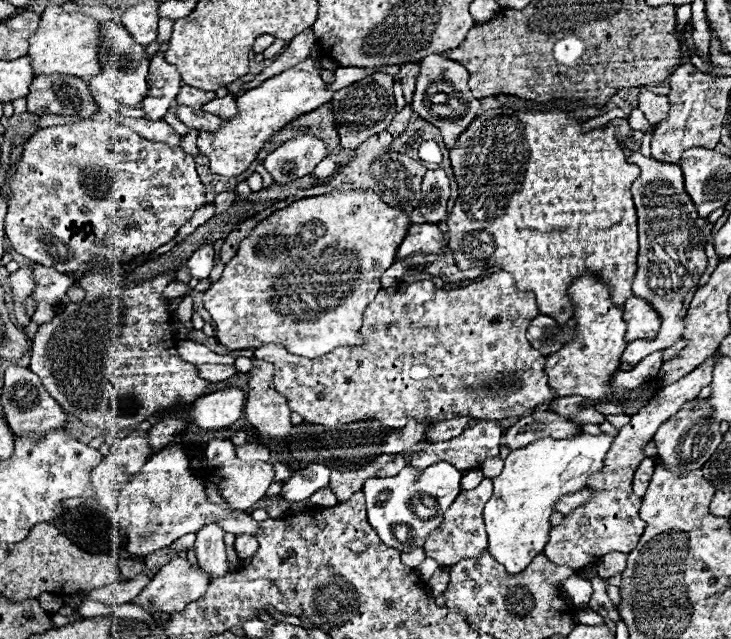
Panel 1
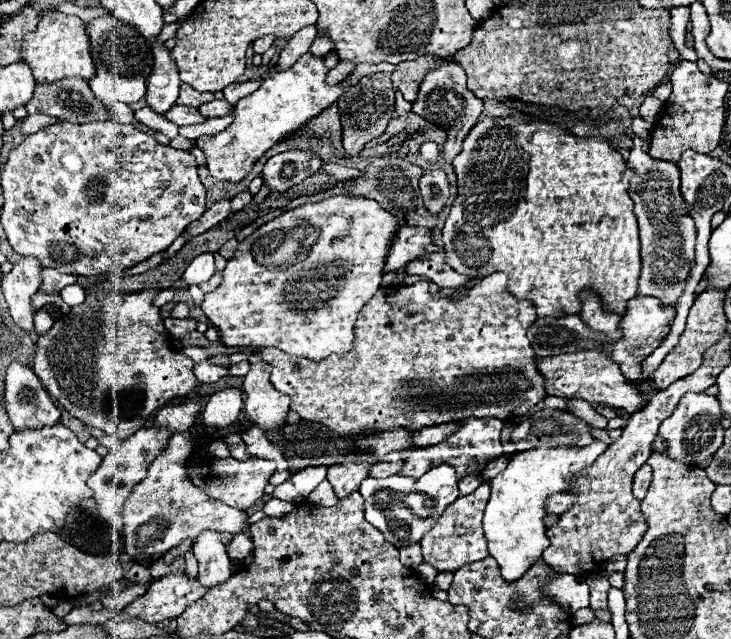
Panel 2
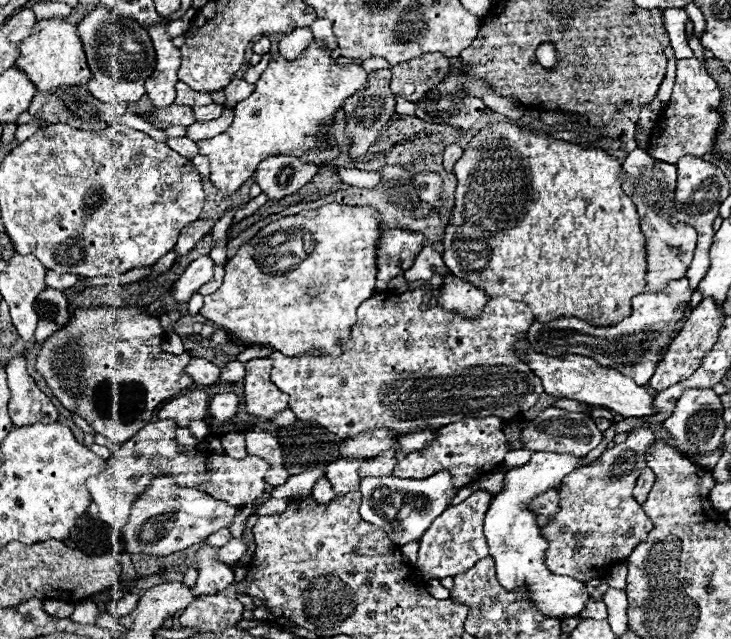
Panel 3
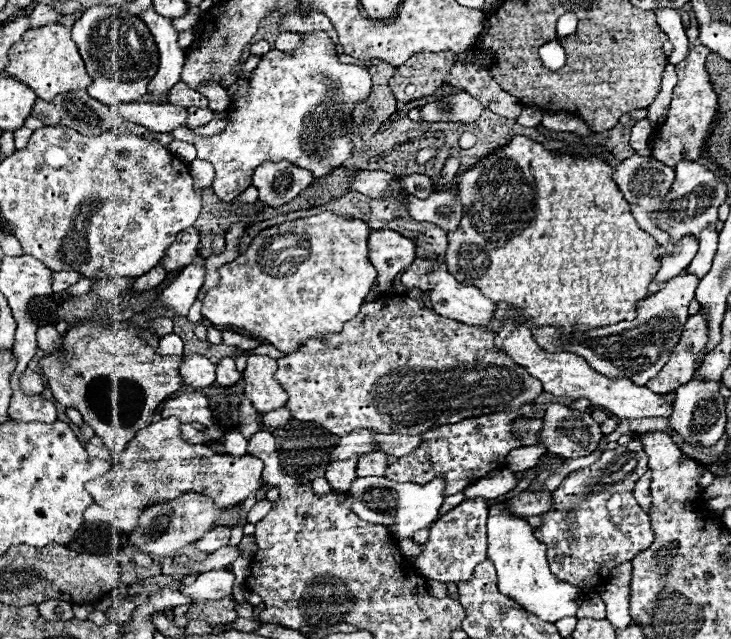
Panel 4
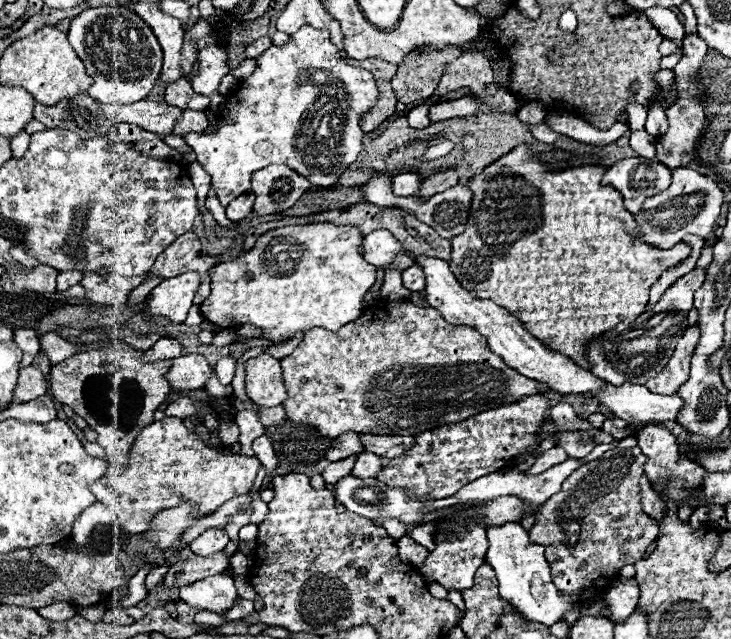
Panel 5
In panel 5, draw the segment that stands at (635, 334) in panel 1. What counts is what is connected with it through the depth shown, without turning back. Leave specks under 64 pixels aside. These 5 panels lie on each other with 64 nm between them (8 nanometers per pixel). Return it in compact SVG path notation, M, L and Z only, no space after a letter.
M694 268L686 276L678 278L676 284L672 284L660 302L644 312L640 318L636 318L632 324L618 324L616 328L604 332L588 346L588 360L592 364L592 374L608 380L610 384L646 384L652 376L664 368L674 352L676 342L686 330L688 324L688 312L692 308L692 296L700 284L704 284L706 270Z

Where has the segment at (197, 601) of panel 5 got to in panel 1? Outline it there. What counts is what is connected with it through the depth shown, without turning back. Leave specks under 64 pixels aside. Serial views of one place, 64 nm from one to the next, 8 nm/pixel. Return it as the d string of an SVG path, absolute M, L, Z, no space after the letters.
M208 524L196 532L194 552L196 552L198 564L208 572L210 580L216 580L228 574L224 534L226 532L218 524Z

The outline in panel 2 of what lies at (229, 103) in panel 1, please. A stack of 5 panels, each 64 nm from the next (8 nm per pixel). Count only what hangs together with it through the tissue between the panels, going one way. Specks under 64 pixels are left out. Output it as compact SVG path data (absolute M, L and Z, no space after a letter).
M212 100L212 102L208 102L208 104L202 104L200 108L198 108L198 112L202 114L202 116L208 116L208 118L218 118L218 116L226 116L226 114L230 114L234 108L226 102L226 100Z

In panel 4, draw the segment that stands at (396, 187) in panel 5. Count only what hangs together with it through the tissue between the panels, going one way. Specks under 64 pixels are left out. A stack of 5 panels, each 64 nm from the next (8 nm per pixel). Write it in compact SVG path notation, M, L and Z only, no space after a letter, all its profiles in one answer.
M408 174L400 178L400 190L418 198L428 198L432 194L432 178L424 174Z

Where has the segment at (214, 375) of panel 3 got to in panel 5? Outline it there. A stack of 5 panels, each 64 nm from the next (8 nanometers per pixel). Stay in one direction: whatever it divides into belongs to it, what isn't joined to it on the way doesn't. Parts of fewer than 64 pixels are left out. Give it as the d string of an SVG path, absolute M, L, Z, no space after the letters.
M202 354L178 356L172 362L172 368L166 372L166 380L172 392L190 392L200 390L210 378L210 366Z

